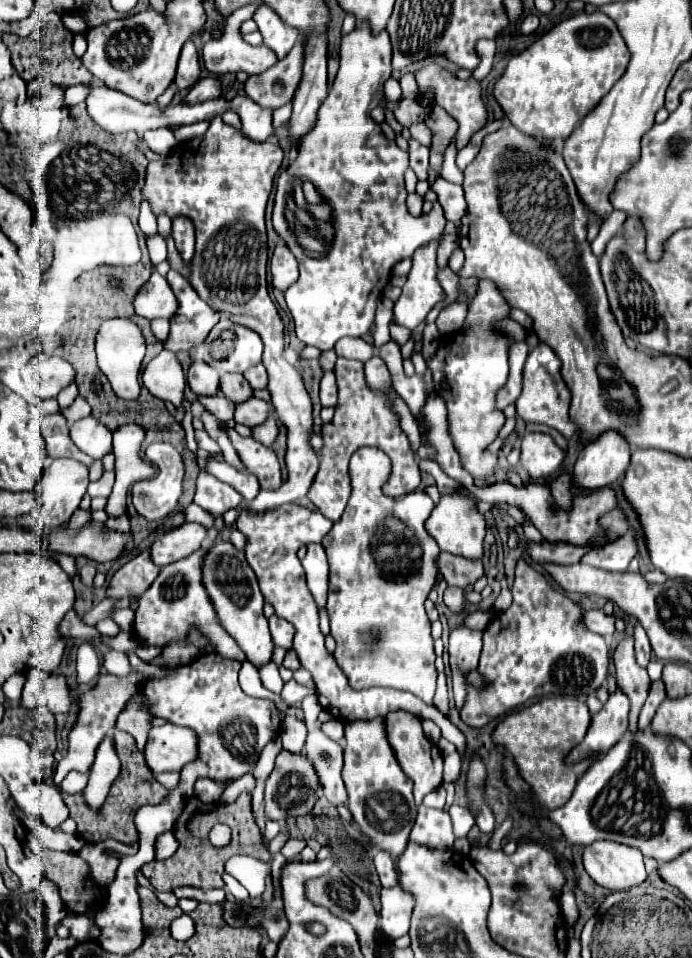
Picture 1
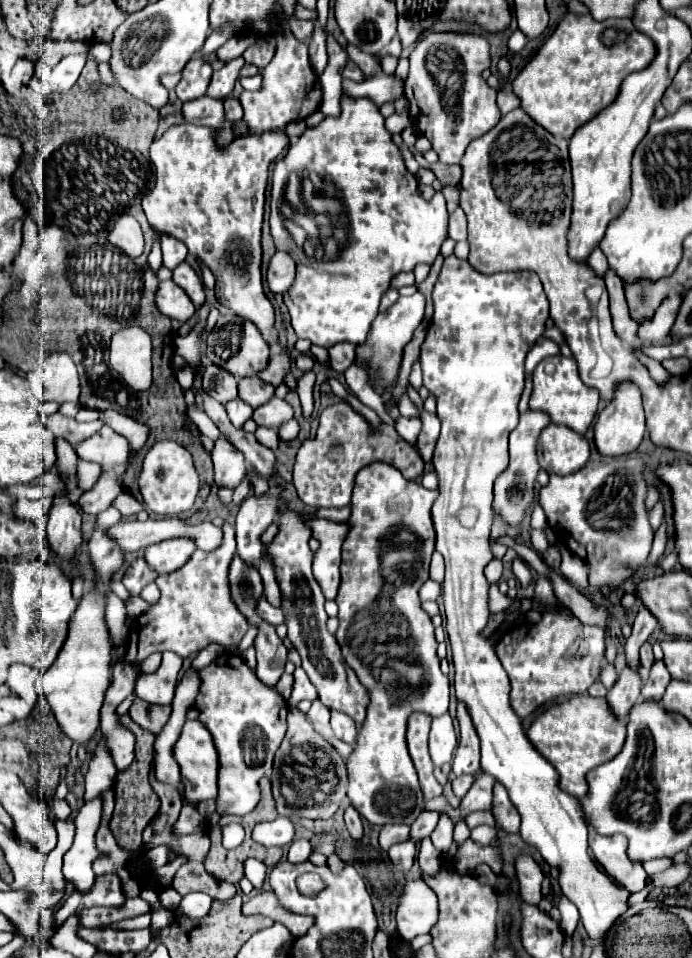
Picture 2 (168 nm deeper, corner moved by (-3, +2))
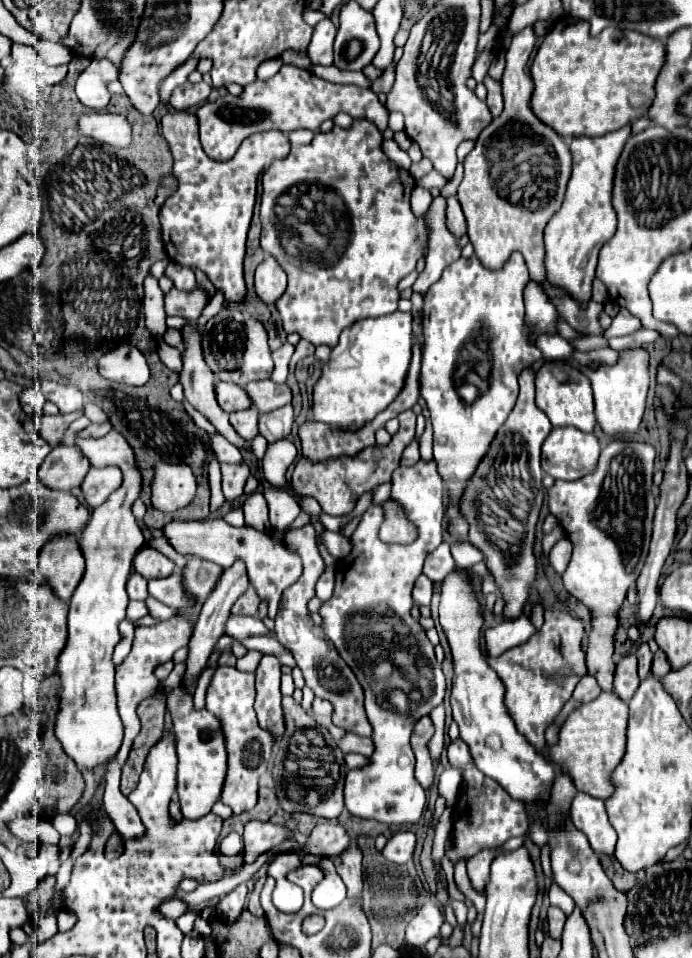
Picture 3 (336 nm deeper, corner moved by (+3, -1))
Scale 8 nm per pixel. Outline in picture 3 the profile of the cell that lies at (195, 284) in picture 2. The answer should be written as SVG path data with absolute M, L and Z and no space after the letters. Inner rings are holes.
M170 262L168 268L166 268L166 276L174 282L174 288L178 290L186 290L186 292L192 292L198 288L198 282L194 278L194 272L186 266L180 266L176 262Z

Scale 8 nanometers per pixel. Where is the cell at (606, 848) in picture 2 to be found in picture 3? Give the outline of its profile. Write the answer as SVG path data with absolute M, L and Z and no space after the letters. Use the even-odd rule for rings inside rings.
M576 794L570 806L570 814L576 828L588 836L594 852L602 852L608 858L614 856L616 832L608 822L602 800L596 800L588 794Z

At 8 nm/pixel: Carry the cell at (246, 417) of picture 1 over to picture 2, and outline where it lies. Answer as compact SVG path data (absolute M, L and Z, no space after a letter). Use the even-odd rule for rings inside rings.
M274 397L272 401L268 401L266 405L254 409L254 421L260 425L260 427L272 427L272 429L278 429L282 423L290 421L294 417L294 409L290 403L286 403L284 399L278 399Z

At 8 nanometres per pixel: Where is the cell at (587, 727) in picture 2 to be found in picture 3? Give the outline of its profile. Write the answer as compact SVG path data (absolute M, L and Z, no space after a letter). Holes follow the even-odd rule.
M602 692L596 700L580 704L568 714L564 724L560 726L556 744L552 746L546 744L550 762L570 776L578 792L590 794L594 798L610 796L612 794L610 774L624 756L626 720L628 720L628 704L622 702L616 694Z

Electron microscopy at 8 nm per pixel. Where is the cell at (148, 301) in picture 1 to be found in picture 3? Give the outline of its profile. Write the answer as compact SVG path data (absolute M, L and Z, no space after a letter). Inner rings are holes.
M172 288L164 294L164 308L168 316L182 316L190 322L196 322L204 306L208 304L208 294L198 288L198 292L180 292Z

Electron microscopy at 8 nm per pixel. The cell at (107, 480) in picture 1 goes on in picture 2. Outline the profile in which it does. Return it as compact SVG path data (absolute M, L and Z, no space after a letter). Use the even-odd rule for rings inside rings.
M128 491L126 493L122 493L120 497L118 497L118 501L114 501L112 505L116 505L116 509L122 509L122 517L124 519L130 519L130 517L136 517L144 507L142 507L142 503L138 503L136 501L136 497L134 495L130 495Z

